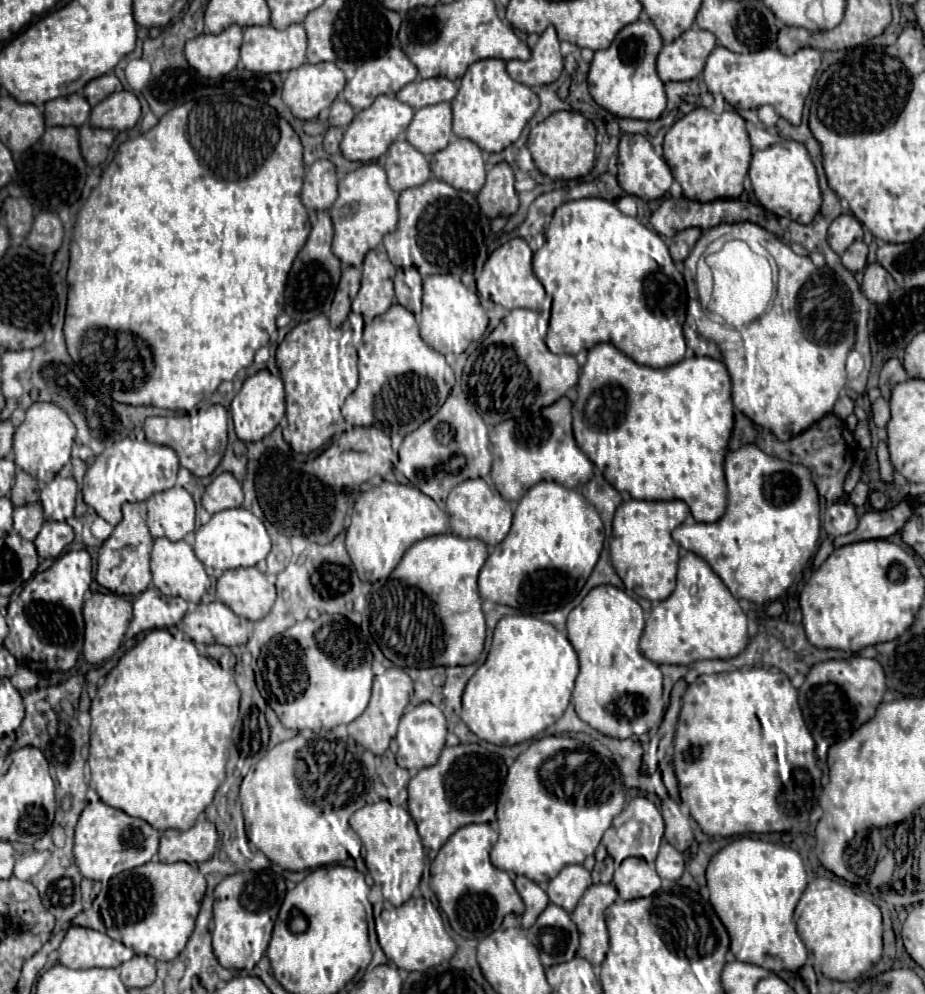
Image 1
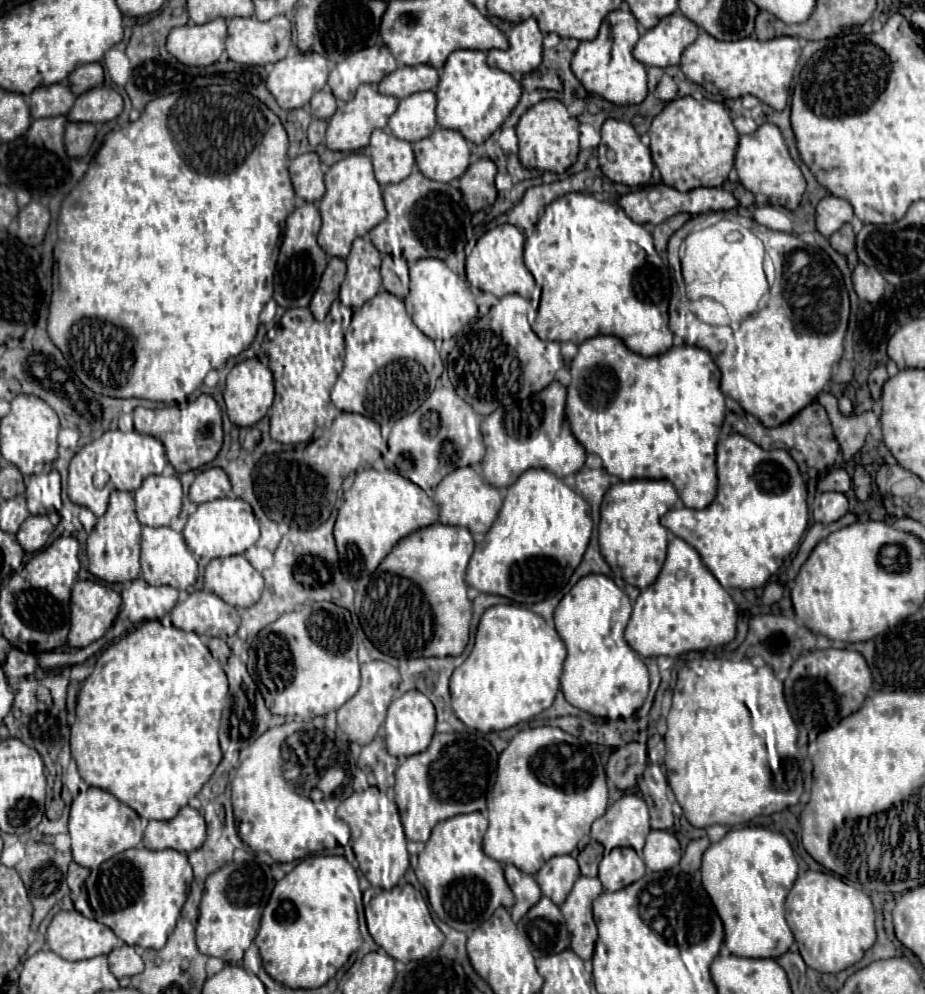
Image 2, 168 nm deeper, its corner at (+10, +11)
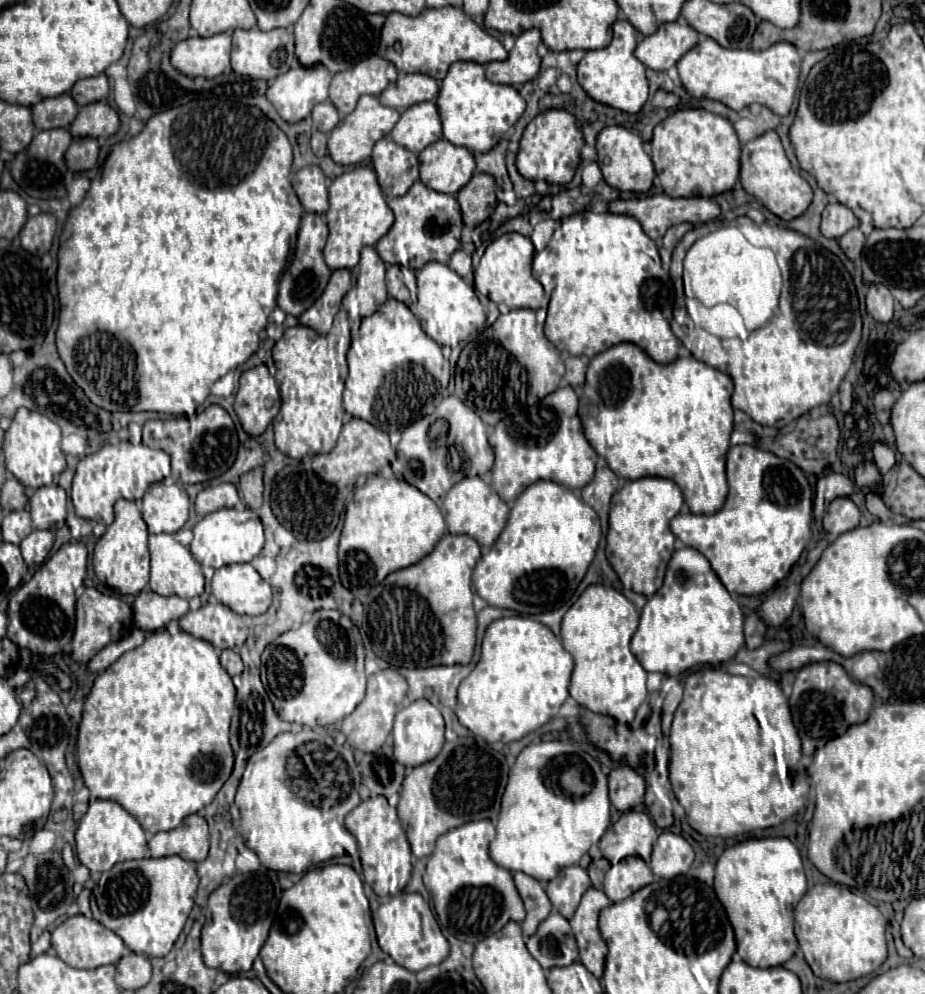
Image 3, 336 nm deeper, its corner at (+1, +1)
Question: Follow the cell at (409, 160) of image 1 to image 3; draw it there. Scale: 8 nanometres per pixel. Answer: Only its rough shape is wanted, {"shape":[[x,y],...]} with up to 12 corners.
{"shape":[[383,137],[373,167],[387,197],[419,179],[417,155]]}

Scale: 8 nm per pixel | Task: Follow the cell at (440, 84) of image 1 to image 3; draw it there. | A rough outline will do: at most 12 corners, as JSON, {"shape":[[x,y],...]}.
{"shape":[[399,73],[379,95],[393,109],[407,109],[439,95],[435,79]]}

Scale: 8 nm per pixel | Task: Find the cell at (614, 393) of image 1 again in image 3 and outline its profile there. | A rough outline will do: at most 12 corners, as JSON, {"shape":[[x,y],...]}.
{"shape":[[633,343],[591,359],[579,417],[615,475],[727,497],[731,377]]}

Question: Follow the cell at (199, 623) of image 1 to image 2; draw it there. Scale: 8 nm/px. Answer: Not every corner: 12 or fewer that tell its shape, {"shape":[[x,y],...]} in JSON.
{"shape":[[194,591],[170,611],[174,627],[204,637],[238,631],[236,607]]}

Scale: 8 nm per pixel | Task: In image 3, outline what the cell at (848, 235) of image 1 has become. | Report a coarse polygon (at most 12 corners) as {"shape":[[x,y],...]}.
{"shape":[[833,201],[825,207],[821,233],[839,239],[859,219]]}

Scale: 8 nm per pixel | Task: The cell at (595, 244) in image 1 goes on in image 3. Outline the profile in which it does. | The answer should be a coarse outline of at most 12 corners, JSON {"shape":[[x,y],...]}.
{"shape":[[573,213],[535,255],[545,337],[677,359],[673,283],[637,219]]}

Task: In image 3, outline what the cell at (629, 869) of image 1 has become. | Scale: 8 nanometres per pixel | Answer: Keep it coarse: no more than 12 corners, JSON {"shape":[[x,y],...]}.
{"shape":[[639,857],[607,871],[603,889],[613,903],[649,883],[653,873]]}

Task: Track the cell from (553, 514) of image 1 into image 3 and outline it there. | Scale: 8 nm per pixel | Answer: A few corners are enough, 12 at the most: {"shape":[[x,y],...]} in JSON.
{"shape":[[537,481],[473,587],[523,615],[559,609],[587,573],[599,517]]}

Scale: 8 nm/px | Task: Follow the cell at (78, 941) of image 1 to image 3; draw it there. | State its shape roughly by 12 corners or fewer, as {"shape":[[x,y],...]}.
{"shape":[[75,915],[53,931],[71,967],[117,963],[125,945],[95,919]]}

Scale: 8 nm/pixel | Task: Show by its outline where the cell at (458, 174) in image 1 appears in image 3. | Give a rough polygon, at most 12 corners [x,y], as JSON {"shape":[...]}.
{"shape":[[439,139],[419,153],[427,187],[455,195],[473,177],[469,149]]}

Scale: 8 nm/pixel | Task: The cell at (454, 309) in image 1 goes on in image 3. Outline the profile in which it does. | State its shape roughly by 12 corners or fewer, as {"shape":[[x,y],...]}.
{"shape":[[445,263],[417,273],[410,309],[441,347],[485,325],[471,285]]}

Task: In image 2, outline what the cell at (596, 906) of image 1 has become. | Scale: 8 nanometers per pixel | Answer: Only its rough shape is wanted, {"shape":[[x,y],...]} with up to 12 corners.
{"shape":[[578,877],[560,907],[572,949],[588,961],[596,925],[592,901],[602,893],[596,877]]}

